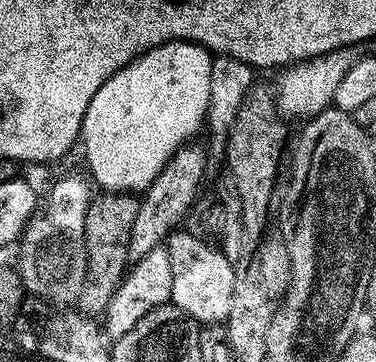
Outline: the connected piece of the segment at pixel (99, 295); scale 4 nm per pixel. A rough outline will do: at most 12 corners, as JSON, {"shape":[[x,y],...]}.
{"shape":[[102,191],[84,219],[76,302],[105,314],[131,264],[139,198]]}

